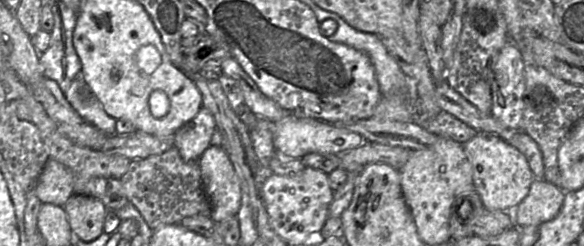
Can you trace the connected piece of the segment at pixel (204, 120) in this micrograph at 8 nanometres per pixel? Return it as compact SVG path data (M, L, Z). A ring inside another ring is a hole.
M202 107L191 121L176 132L173 146L178 149L184 161L198 160L211 146L215 130L216 123L213 115Z

